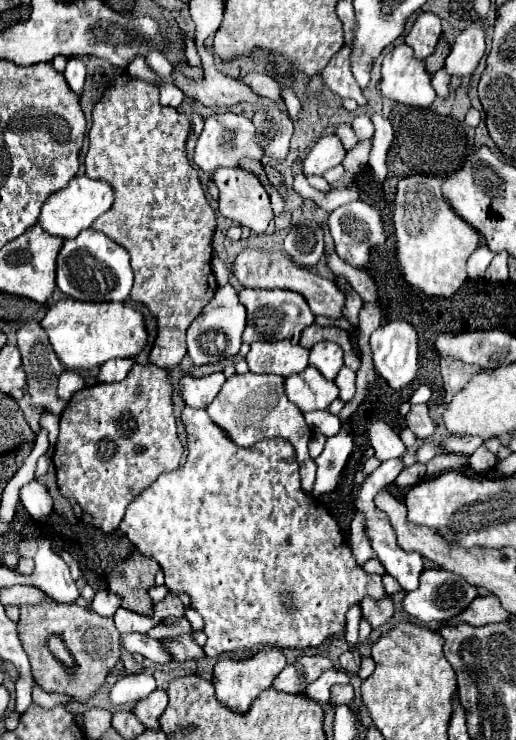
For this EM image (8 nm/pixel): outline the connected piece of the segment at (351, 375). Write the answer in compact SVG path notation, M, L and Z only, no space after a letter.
M342 366L342 370L338 372L334 382L340 388L340 400L348 402L354 396L354 390L356 390L356 386L354 386L356 384L356 372L350 370L348 366Z

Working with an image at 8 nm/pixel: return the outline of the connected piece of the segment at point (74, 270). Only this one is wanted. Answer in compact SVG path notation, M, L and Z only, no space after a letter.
M86 228L76 240L64 240L56 260L56 286L74 300L124 302L132 290L132 268L128 252L106 234Z

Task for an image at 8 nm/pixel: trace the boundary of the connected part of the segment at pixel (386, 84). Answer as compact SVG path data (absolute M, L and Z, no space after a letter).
M406 44L392 48L384 56L380 90L382 96L416 108L428 108L436 98L424 62L416 60Z

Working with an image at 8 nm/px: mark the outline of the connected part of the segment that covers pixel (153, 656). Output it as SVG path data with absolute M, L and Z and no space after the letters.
M128 632L128 634L120 634L120 642L122 646L128 650L128 652L138 652L142 654L144 658L152 660L152 662L158 662L158 664L164 664L170 660L170 656L166 654L166 650L162 648L162 644L146 634L138 634L138 632Z

